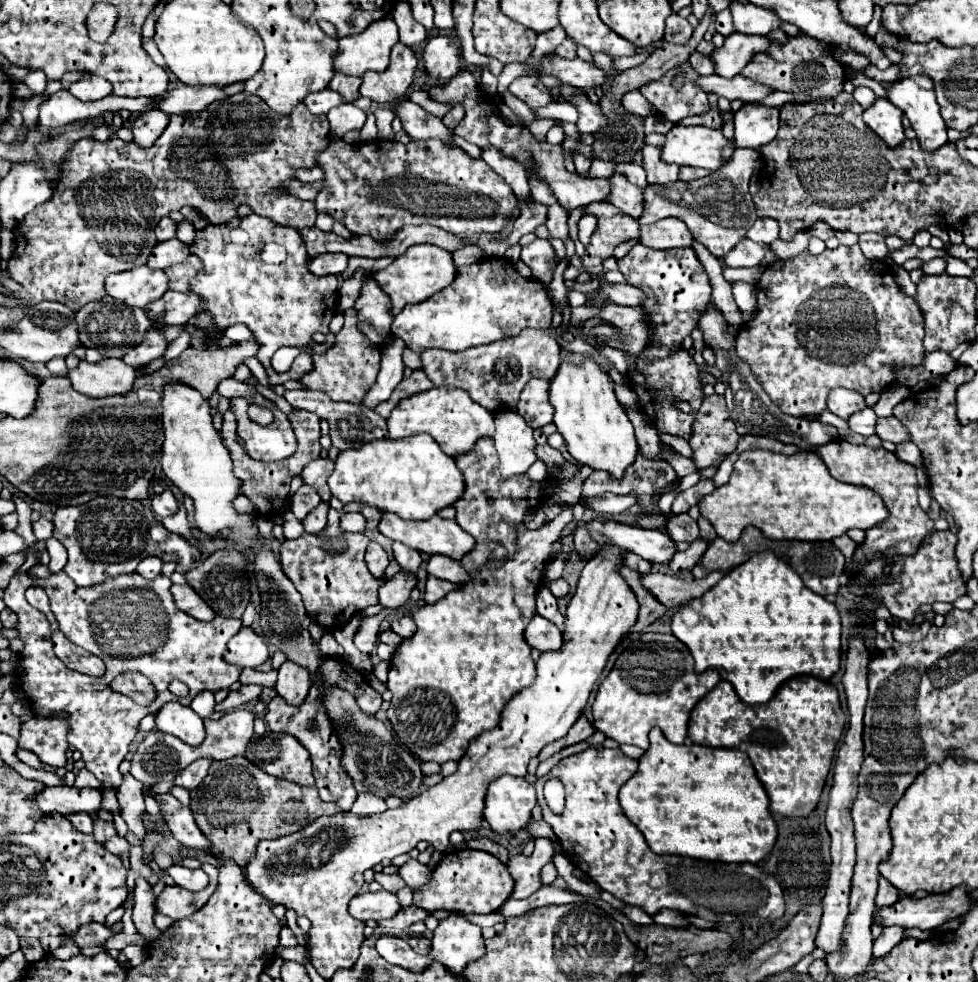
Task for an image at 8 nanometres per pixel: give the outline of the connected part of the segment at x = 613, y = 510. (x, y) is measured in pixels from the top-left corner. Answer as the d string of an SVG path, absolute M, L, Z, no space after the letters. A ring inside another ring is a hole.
M606 492L606 496L592 496L590 500L582 500L582 504L594 512L600 514L620 514L624 510L628 510L630 506L636 504L634 496L618 496L612 492Z

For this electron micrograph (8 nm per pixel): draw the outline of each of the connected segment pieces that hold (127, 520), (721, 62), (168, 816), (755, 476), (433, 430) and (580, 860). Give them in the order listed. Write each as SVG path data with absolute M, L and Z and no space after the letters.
M96 498L82 506L64 506L54 512L54 538L68 550L64 572L78 586L94 586L106 578L132 574L144 556L158 556L162 562L176 562L192 568L200 562L200 550L184 536L158 526L154 512L138 500L126 498Z
M730 34L724 44L710 54L714 64L714 74L722 78L734 78L742 72L744 64L758 52L764 52L770 46L766 36L746 36L746 34Z
M162 794L156 800L158 800L160 808L162 808L164 822L166 822L168 830L172 832L172 836L182 846L194 848L194 850L204 850L204 852L210 850L210 840L206 842L206 836L196 826L190 808L182 808L180 802L172 794Z
M766 450L744 452L730 476L730 482L700 500L700 514L710 520L716 534L726 542L740 538L746 526L756 526L770 540L799 540L808 542L830 541L846 534L850 528L874 528L878 522L886 520L888 510L884 500L864 486L854 486L838 482L830 476L826 464L814 452L796 452L792 456L774 454Z
M442 386L402 400L388 420L388 430L390 430L390 438L394 440L426 432L440 444L440 448L448 456L458 456L470 452L470 448L480 438L484 436L494 438L494 414L486 412L486 408L476 404L466 390Z
M588 748L580 754L568 756L560 760L550 772L548 778L558 778L564 788L566 788L566 810L562 816L556 816L550 812L546 806L546 800L542 796L542 786L546 782L546 776L536 778L536 792L538 792L538 806L542 808L544 820L550 824L554 830L562 854L576 866L580 868L590 880L594 880L602 890L614 894L618 900L642 908L646 914L654 916L660 910L680 910L690 916L700 916L706 920L718 920L722 922L722 916L758 916L758 918L768 918L776 920L782 918L784 914L784 896L782 888L776 882L774 876L766 874L762 868L756 864L744 862L744 864L722 864L722 862L706 862L706 860L690 860L682 856L660 856L650 852L642 832L626 818L626 814L620 808L618 802L618 790L620 786L636 772L638 760L628 758L622 754L620 748L616 750L598 750L598 748Z

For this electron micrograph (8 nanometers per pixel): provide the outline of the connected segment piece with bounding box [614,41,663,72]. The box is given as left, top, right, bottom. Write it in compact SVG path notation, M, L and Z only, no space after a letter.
M659 41L655 44L653 49L649 52L643 52L639 54L634 54L631 56L622 56L620 58L614 59L614 66L620 70L620 72L625 71L629 68L635 67L643 63L648 55L652 53L654 50L662 47L663 42Z

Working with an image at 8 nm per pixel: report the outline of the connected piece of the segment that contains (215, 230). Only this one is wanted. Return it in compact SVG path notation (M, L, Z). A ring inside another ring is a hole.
M262 216L234 218L226 224L208 224L200 230L190 244L202 260L202 272L190 280L190 292L200 296L204 308L196 314L208 312L216 330L226 330L234 324L246 324L254 338L258 340L258 360L268 374L272 386L290 380L300 380L310 368L314 368L312 354L322 354L326 348L334 346L334 334L328 330L330 320L338 312L338 278L336 276L314 276L308 272L306 264L310 256L306 254L304 242L294 228L282 228L272 220ZM322 332L326 344L316 344L312 334ZM310 344L310 352L300 352L292 368L278 374L270 360L272 354L282 346L302 348Z

